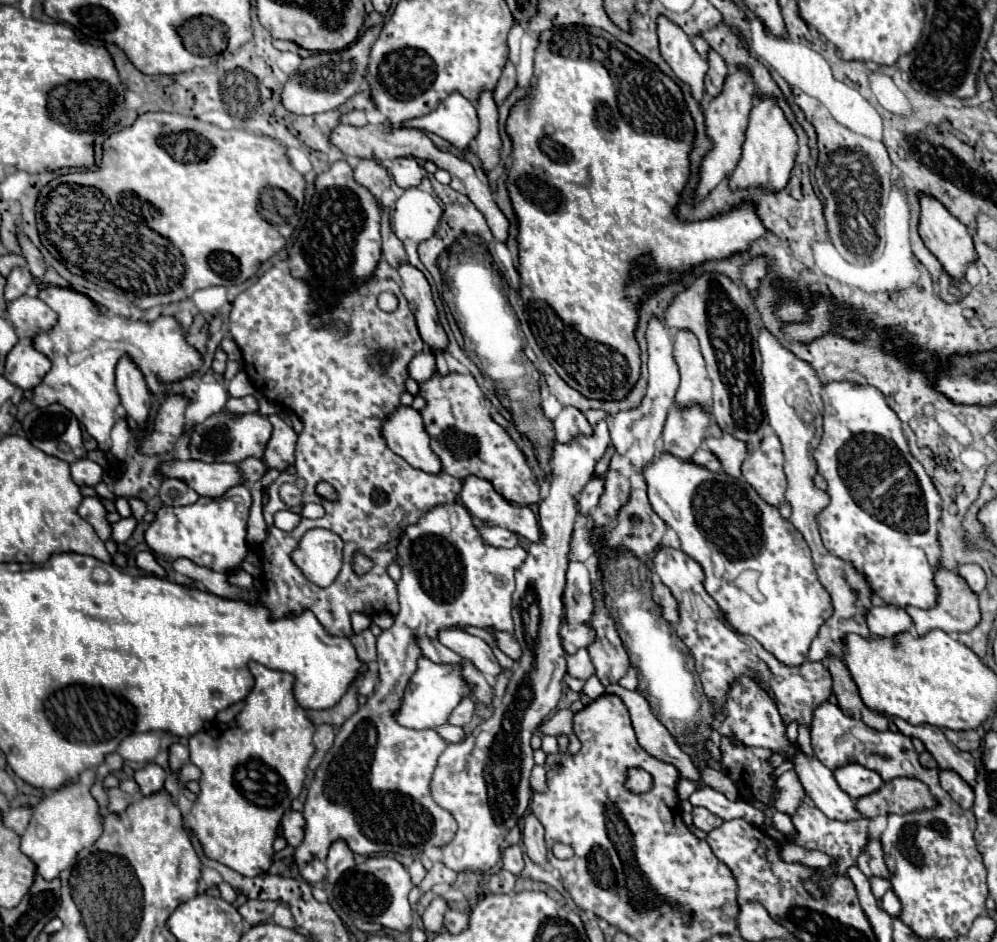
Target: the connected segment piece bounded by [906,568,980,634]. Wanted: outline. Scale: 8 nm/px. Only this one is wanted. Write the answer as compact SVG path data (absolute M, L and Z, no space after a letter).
M938 570L936 572L936 586L940 590L938 596L938 604L936 608L930 610L920 610L920 608L912 608L908 606L906 612L912 616L912 620L916 622L916 630L918 634L926 634L934 628L944 630L948 634L952 632L968 632L972 628L976 628L976 624L980 622L980 606L978 606L978 594L968 586L968 582L956 572L956 570Z

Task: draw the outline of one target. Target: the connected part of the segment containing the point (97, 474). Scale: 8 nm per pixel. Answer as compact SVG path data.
M88 458L72 462L70 470L72 470L72 478L78 486L84 486L84 484L86 486L96 486L102 480L102 468Z

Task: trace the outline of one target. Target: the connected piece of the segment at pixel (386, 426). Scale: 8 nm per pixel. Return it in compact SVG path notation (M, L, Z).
M398 406L392 410L382 422L382 436L388 448L402 456L410 466L430 474L440 472L440 460L428 446L430 438L418 410L410 406Z

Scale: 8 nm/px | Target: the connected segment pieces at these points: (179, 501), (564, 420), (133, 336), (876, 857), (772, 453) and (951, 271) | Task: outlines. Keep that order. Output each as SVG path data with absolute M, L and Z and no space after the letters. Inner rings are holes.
M166 478L162 482L162 488L160 488L160 500L166 504L166 506L190 506L198 500L200 496L188 488L184 482L176 480L176 478Z
M574 406L562 408L562 412L554 420L554 430L556 430L556 440L558 442L570 442L580 432L582 434L592 434L590 422Z
M44 286L38 298L52 310L56 310L58 322L54 324L54 328L38 332L34 336L34 348L50 358L52 368L34 388L32 404L38 408L50 404L66 406L78 418L78 422L84 424L86 432L98 442L98 448L102 452L110 450L110 430L118 422L114 368L122 356L130 356L138 364L142 374L154 372L164 382L186 378L202 366L200 352L186 344L174 318L160 316L156 322L152 322L152 326L144 322L128 322L120 316L108 318L88 296L58 286Z
M878 840L868 842L868 846L864 848L864 852L858 858L858 868L862 872L866 872L870 878L872 876L880 876L880 878L886 878L886 880L892 878L888 866L884 862L884 850L882 850Z
M776 434L766 436L742 464L742 474L748 484L752 484L754 490L772 506L780 506L784 502L786 474L782 466L784 456Z
M920 196L920 236L926 244L926 248L940 260L944 272L954 278L954 280L962 280L968 266L976 264L976 248L974 248L974 240L972 240L972 234L968 232L968 228L956 220L938 200L934 198L928 198L928 196Z

